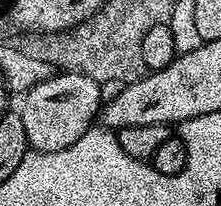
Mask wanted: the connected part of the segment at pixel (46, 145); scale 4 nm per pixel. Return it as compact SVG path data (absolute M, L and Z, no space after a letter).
M65 71L55 72L44 83L32 87L21 98L22 106L20 112L24 119L24 135L28 135L28 146L33 152L47 153L48 151L64 151L64 147L72 147L80 135L84 135L95 124L100 113L100 106L103 104L103 86L79 73L67 73Z

